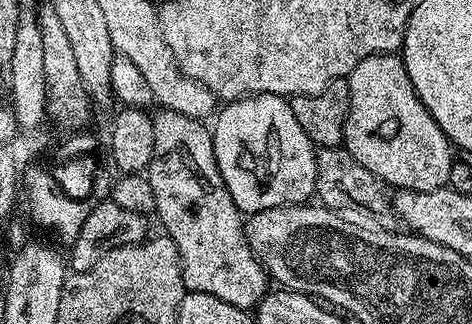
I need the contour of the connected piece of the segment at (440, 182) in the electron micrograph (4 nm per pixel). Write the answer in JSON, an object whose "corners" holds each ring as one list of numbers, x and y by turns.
{"corners":[[402,55,370,56,357,62,347,85,351,101,342,142,347,153,392,189,432,192,448,187,453,145,413,90]]}

